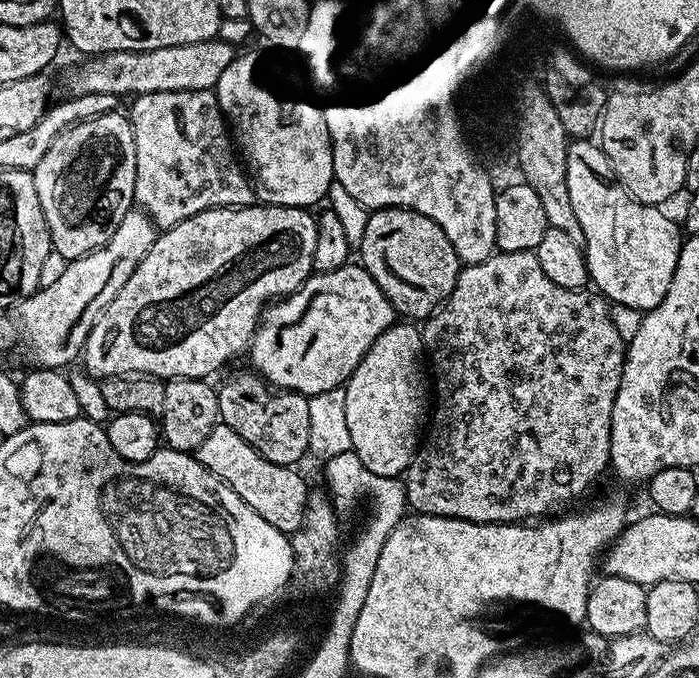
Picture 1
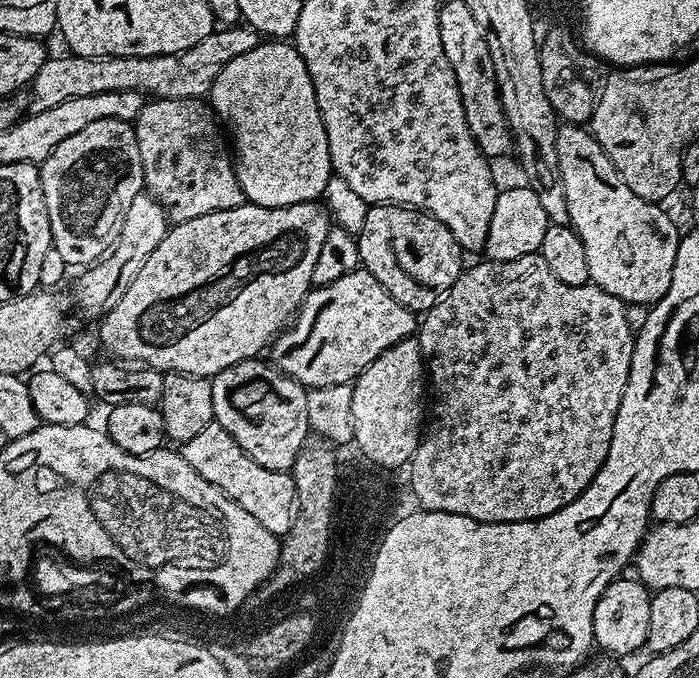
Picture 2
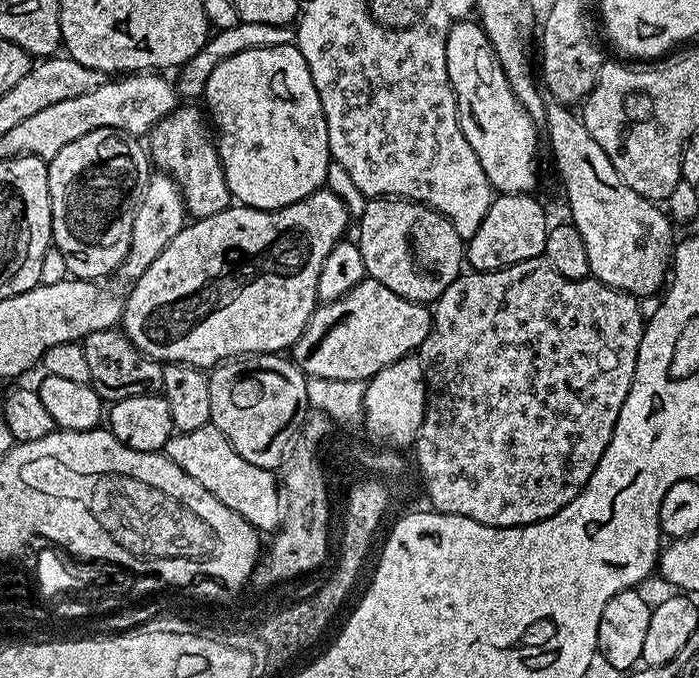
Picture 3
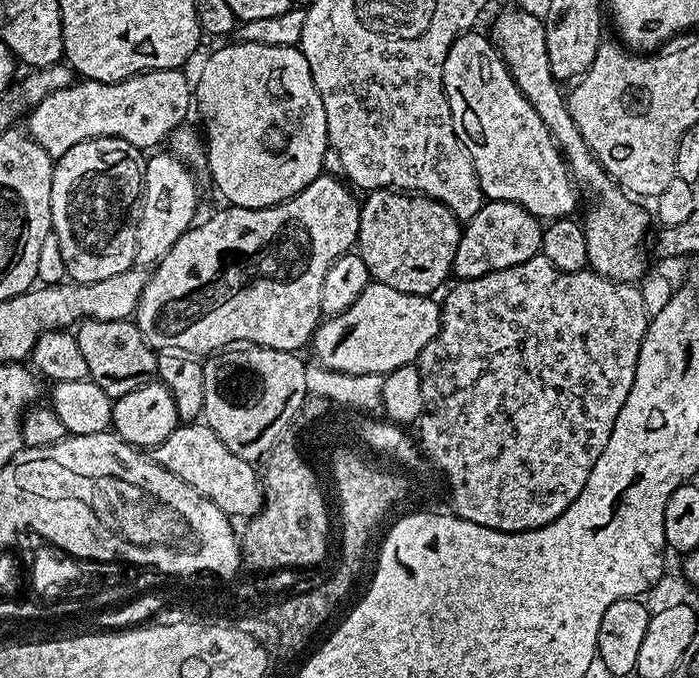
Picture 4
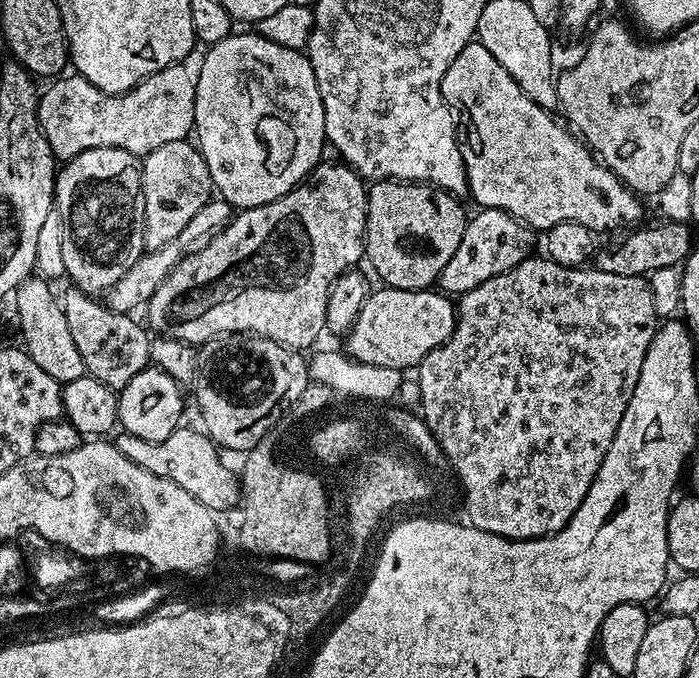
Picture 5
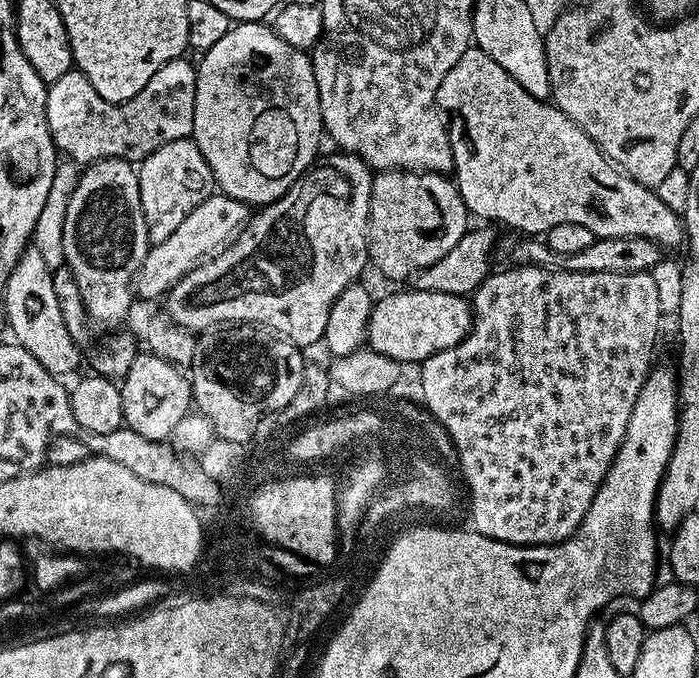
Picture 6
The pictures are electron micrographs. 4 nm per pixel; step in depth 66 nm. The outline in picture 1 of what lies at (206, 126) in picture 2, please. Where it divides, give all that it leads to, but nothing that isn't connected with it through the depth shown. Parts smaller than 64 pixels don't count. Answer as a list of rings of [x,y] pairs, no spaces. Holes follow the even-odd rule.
[[[178,90],[142,94],[135,97],[131,104],[130,119],[136,151],[134,204],[156,223],[157,229],[173,228],[178,226],[178,222],[211,208],[242,208],[253,203],[253,181],[249,173],[244,173],[236,161],[238,152],[215,91]]]

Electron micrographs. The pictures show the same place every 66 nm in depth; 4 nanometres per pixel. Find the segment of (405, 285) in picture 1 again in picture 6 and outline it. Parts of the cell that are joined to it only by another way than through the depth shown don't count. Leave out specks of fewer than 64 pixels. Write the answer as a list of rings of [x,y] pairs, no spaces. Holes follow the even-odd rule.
[[[376,172],[372,177],[372,197],[368,215],[368,259],[388,280],[415,277],[417,272],[434,266],[470,231],[470,213],[462,194],[447,175],[438,172]]]

